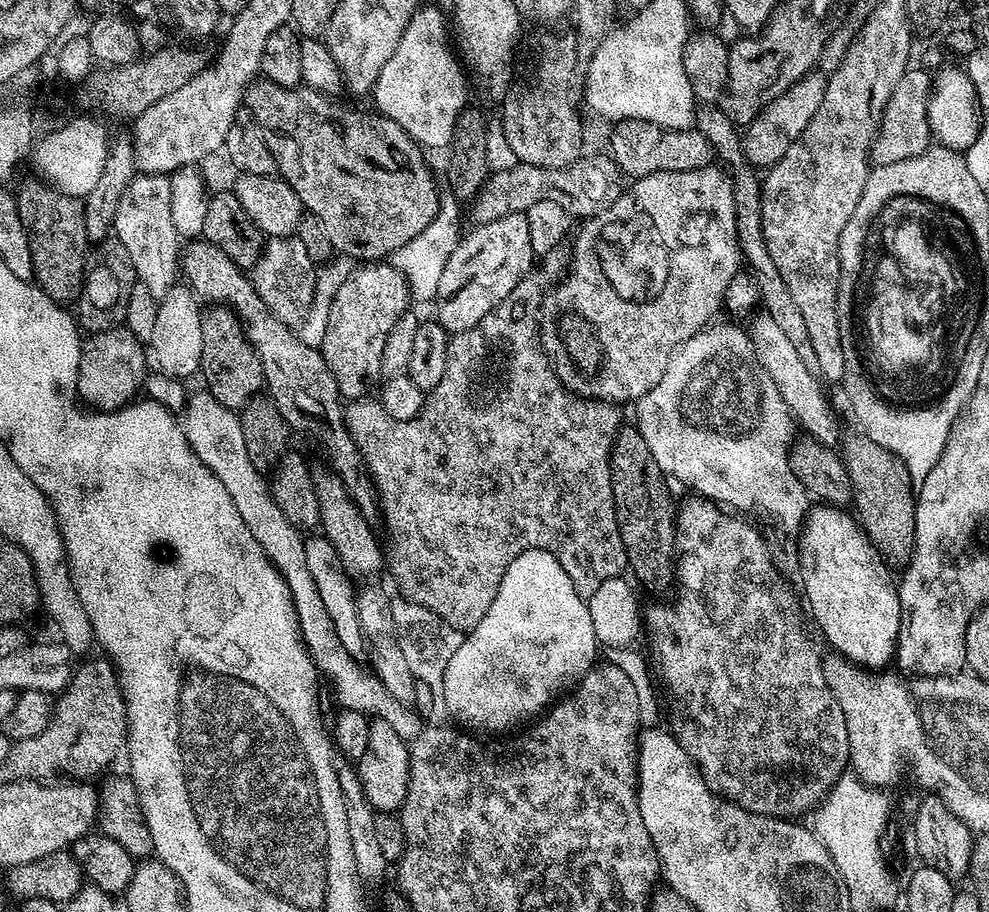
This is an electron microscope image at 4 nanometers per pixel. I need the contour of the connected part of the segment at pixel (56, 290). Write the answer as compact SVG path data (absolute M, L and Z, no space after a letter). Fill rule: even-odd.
M36 180L26 181L14 192L18 214L24 227L28 229L34 283L51 300L61 306L68 306L71 300L73 303L79 297L80 288L84 285L86 253L90 248L86 234L84 200L57 192L47 183Z

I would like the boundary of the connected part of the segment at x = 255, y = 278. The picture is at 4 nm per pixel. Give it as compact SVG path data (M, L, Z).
M273 236L261 247L260 257L250 270L250 279L268 313L289 326L298 326L314 302L318 266L298 238Z

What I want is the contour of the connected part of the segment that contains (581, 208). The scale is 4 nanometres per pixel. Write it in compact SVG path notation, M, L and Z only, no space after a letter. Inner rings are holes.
M581 155L570 166L561 168L543 168L517 162L509 169L493 172L482 190L470 201L473 225L494 222L498 218L506 218L506 214L528 213L530 206L538 202L558 202L562 210L566 210L573 218L588 218L600 211L621 191L622 173L611 155ZM580 216L580 217L579 217Z

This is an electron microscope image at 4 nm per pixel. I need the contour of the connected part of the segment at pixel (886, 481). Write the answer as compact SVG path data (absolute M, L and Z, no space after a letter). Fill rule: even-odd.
M864 434L845 439L844 460L848 469L848 477L852 483L852 504L855 519L868 535L868 541L876 547L876 551L883 554L889 561L907 561L913 555L916 547L916 502L914 488L908 485L910 473L904 468L904 461L897 459L892 452L868 439Z

